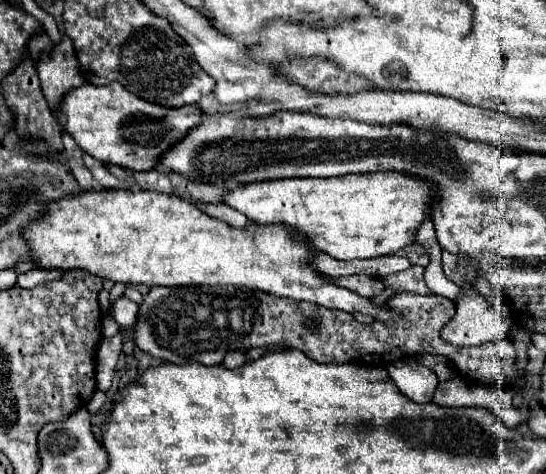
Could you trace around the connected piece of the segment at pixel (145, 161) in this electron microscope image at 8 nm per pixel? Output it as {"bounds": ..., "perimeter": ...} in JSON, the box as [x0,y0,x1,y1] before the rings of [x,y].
{"bounds":[53,83,201,171],"perimeter":[[[83,83],[81,87],[67,91],[61,97],[59,107],[53,107],[53,113],[59,125],[85,153],[103,163],[133,171],[153,169],[167,147],[183,139],[191,127],[201,123],[199,107],[159,107],[131,95],[121,83],[109,83],[105,87]]]}

